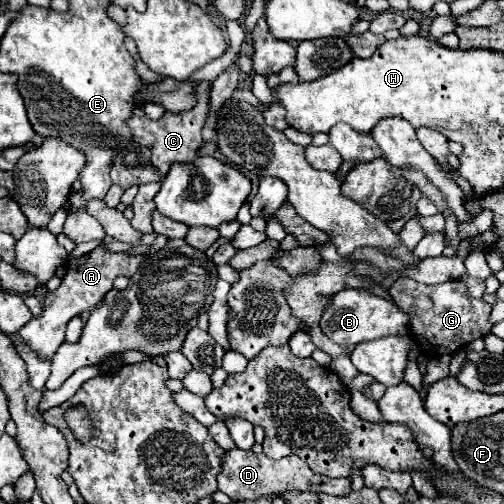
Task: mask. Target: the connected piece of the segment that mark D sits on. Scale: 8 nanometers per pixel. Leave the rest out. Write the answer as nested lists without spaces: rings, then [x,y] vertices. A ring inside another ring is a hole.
[[[234,448],[226,452],[224,468],[220,472],[218,488],[228,494],[232,500],[258,500],[262,496],[280,498],[284,492],[290,490],[308,490],[308,492],[326,492],[332,496],[348,496],[350,492],[350,478],[322,478],[314,474],[308,464],[298,456],[286,456],[282,460],[272,460],[266,454],[254,454],[252,450]]]

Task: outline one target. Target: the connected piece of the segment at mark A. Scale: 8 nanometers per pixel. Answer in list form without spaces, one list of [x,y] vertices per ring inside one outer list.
[[[98,246],[96,250],[92,250],[90,254],[80,256],[78,260],[68,260],[66,266],[66,276],[62,280],[62,284],[58,286],[58,290],[48,292],[46,300],[44,300],[44,310],[38,318],[32,318],[18,334],[26,344],[32,344],[32,348],[36,348],[36,352],[40,352],[40,356],[44,358],[52,358],[54,352],[58,350],[58,346],[64,342],[64,330],[66,324],[78,316],[80,312],[92,310],[96,308],[102,298],[106,296],[106,292],[112,288],[112,282],[116,280],[116,276],[126,276],[130,278],[140,262],[144,260],[144,256],[132,256],[126,252],[110,252],[104,246]]]

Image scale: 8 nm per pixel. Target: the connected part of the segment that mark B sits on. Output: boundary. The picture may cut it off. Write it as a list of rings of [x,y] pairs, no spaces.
[[[344,290],[332,298],[332,304],[324,310],[320,328],[334,344],[344,348],[354,348],[360,342],[376,340],[392,334],[408,334],[408,314],[400,312],[398,306],[386,302],[384,298],[368,290]]]

